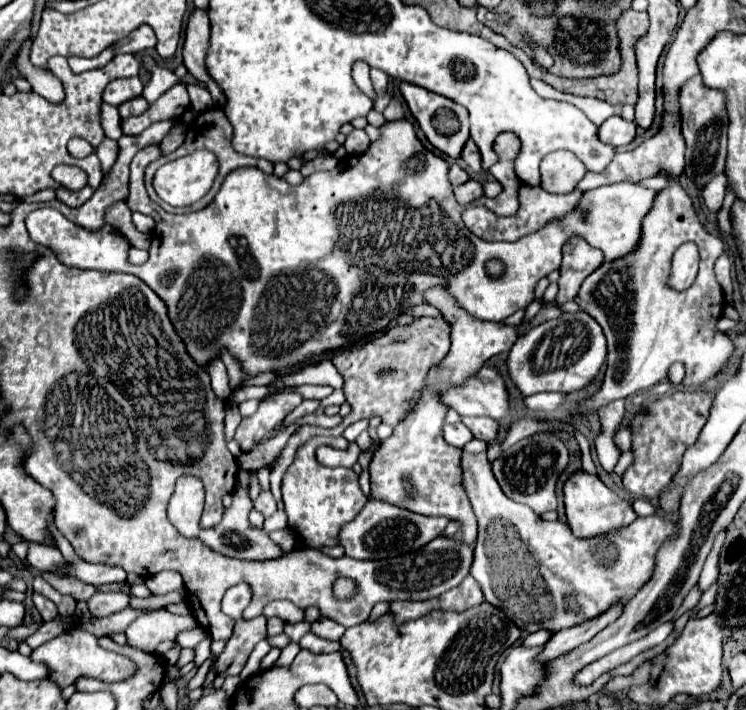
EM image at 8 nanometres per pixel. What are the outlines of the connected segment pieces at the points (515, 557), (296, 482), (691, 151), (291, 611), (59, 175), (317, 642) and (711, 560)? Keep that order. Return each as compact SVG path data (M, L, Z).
M462 454L462 470L464 470L464 488L472 502L472 508L478 518L478 540L474 548L474 562L470 568L472 578L482 586L484 598L500 608L514 624L518 624L524 632L536 630L552 630L558 632L562 628L570 628L574 624L586 622L602 612L606 612L614 602L628 602L638 588L652 576L654 554L660 544L676 532L676 524L664 516L646 516L636 518L622 532L614 532L612 536L596 536L590 540L574 538L572 530L562 522L546 522L536 512L532 512L524 504L512 502L500 490L494 474L490 472L490 464L486 454Z
M314 436L304 446L298 448L294 462L288 466L282 478L281 493L284 510L288 516L288 528L302 538L304 546L320 550L322 546L338 546L338 532L342 524L348 524L358 516L364 508L368 498L362 494L358 486L358 476L350 468L324 468L316 460L318 446L332 446L332 448L348 448L348 440L338 436Z
M694 76L680 90L682 106L682 134L686 138L686 170L684 174L704 188L714 176L724 172L726 162L726 110L724 94L720 90L706 88L702 76Z
M288 600L286 602L270 602L262 614L264 614L264 618L276 616L284 622L302 622L302 616L304 616L304 612L298 610L294 604L290 604Z
M58 165L51 172L52 178L69 190L78 191L86 186L86 174L76 166Z
M308 632L306 636L302 636L300 640L300 646L314 652L314 654L324 654L324 652L338 652L340 650L340 644L338 642L332 642L332 640L324 640L324 638L318 638L314 636L312 632Z
M720 532L720 534L716 536L714 548L712 548L712 552L710 552L710 556L708 556L706 564L704 564L702 576L700 576L700 580L698 580L698 588L700 588L700 592L706 592L706 590L716 582L716 576L718 576L716 558L718 558L718 552L720 552L720 548L722 548L722 544L724 544L724 534L726 534L726 532Z

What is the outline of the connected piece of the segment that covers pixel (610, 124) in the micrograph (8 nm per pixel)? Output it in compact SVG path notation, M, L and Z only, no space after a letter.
M616 114L616 116L610 116L598 128L598 136L602 142L620 148L620 146L628 146L636 138L636 130L638 130L636 122L628 122Z

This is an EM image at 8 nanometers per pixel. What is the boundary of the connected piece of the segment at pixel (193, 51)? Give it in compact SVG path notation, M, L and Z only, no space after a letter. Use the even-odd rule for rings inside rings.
M196 8L196 10L192 10L192 14L188 18L188 26L186 26L186 38L184 38L184 48L182 48L184 66L188 68L188 72L198 82L206 84L208 92L212 94L214 106L222 108L224 106L224 96L222 96L218 84L212 80L212 76L204 68L204 56L206 56L206 48L208 48L208 38L210 38L208 12ZM220 96L222 96L222 102L220 102Z

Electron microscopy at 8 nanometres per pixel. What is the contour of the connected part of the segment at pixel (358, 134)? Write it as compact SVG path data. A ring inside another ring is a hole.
M353 129L347 135L344 147L349 156L355 156L364 153L369 147L370 139L364 129Z

